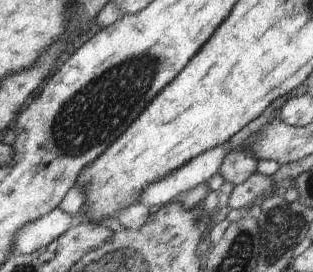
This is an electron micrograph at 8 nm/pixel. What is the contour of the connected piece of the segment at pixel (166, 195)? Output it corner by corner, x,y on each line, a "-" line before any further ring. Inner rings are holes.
229,142
226,143
194,158
167,178
147,184
139,196
139,203
149,208
162,207
164,204
180,199
187,190
193,190
196,186
207,183
221,168
223,158
232,151

